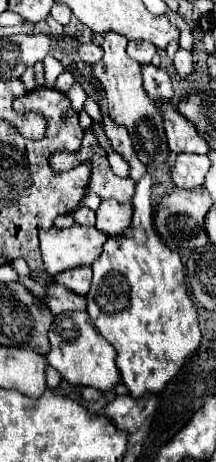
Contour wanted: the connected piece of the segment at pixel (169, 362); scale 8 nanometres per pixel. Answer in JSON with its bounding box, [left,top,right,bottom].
[87,173,199,397]

